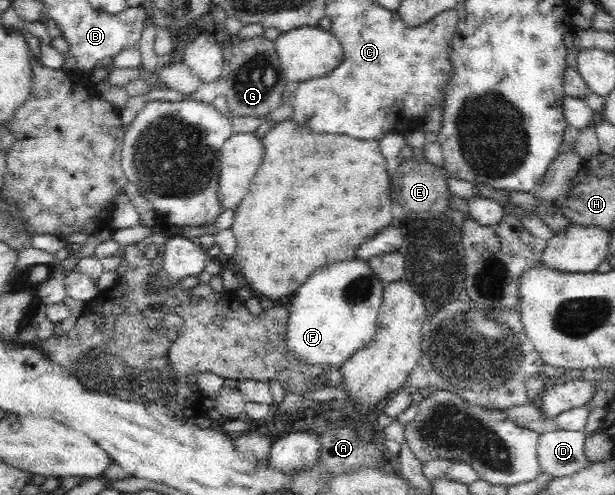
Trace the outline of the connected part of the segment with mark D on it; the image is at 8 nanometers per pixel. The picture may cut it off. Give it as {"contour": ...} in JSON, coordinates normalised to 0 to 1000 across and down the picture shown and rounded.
{"contour":[[[894,871],[876,877],[875,937],[891,966],[914,966],[946,954],[961,935],[950,915],[948,871]]]}

